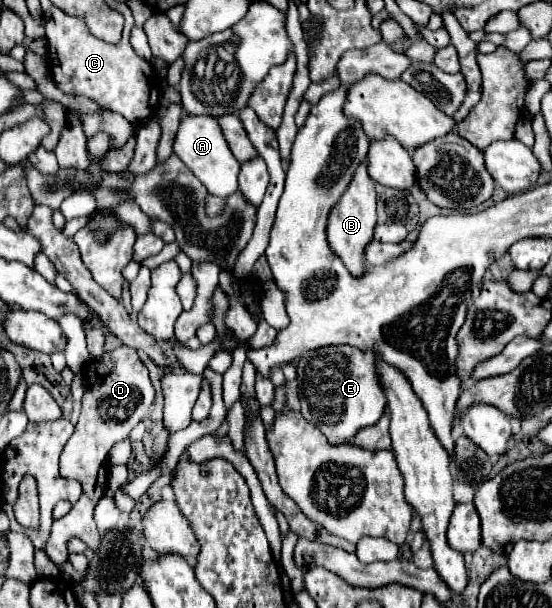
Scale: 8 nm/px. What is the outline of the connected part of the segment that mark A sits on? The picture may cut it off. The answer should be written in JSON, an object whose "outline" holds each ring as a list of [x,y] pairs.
{"outline":[[[188,115],[178,129],[176,141],[174,141],[174,153],[192,169],[192,173],[210,189],[212,195],[218,195],[226,199],[238,189],[238,171],[240,163],[232,157],[232,151],[228,149],[228,143],[224,141],[224,135],[220,133],[220,125],[208,115]]]}

